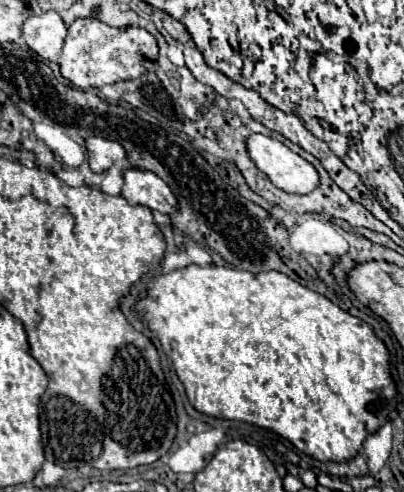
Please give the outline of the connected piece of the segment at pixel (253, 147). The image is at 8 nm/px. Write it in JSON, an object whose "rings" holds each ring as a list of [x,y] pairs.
{"rings":[[[250,134],[246,144],[254,164],[280,190],[302,196],[318,188],[320,176],[316,168],[302,156],[292,152],[288,146],[284,146],[280,140],[262,134]]]}

